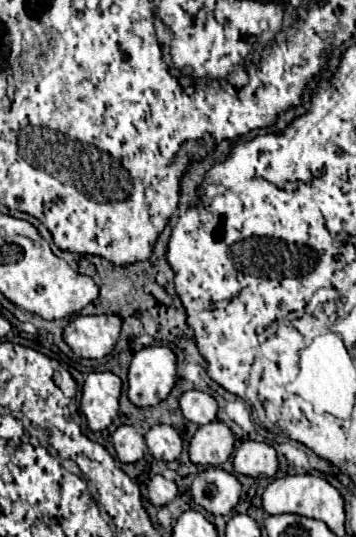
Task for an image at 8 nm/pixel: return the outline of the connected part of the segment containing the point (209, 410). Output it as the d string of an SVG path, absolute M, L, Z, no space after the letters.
M199 390L185 392L179 398L179 408L181 408L183 416L197 426L205 426L205 424L213 422L217 416L217 402L209 394L199 392Z

